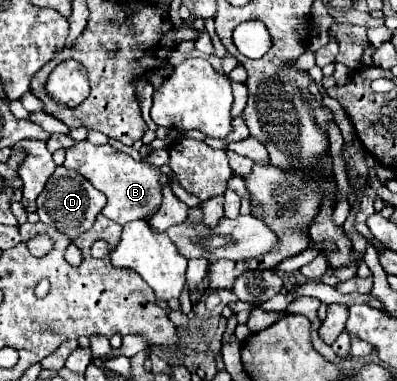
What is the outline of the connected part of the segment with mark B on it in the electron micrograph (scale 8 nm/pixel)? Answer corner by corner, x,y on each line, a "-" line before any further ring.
80,141
66,151
64,165
68,169
80,171
98,191
102,191
108,197
108,203
102,209
102,213
120,225
134,219
146,219
154,215
160,207
162,201
162,185
158,183
160,171
144,161
134,161
130,155
116,151
112,145
98,147
92,145
90,141

